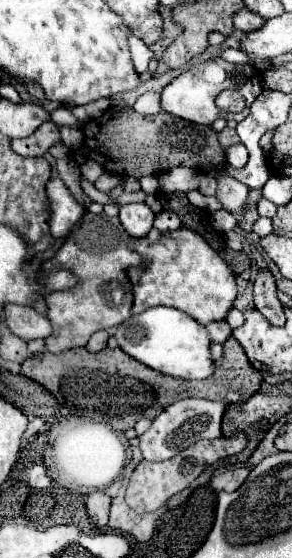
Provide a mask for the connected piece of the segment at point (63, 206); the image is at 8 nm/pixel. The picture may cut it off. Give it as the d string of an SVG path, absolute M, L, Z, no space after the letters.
M59 177L47 181L47 195L51 203L51 235L55 239L67 237L71 227L83 217L85 207L73 197Z

